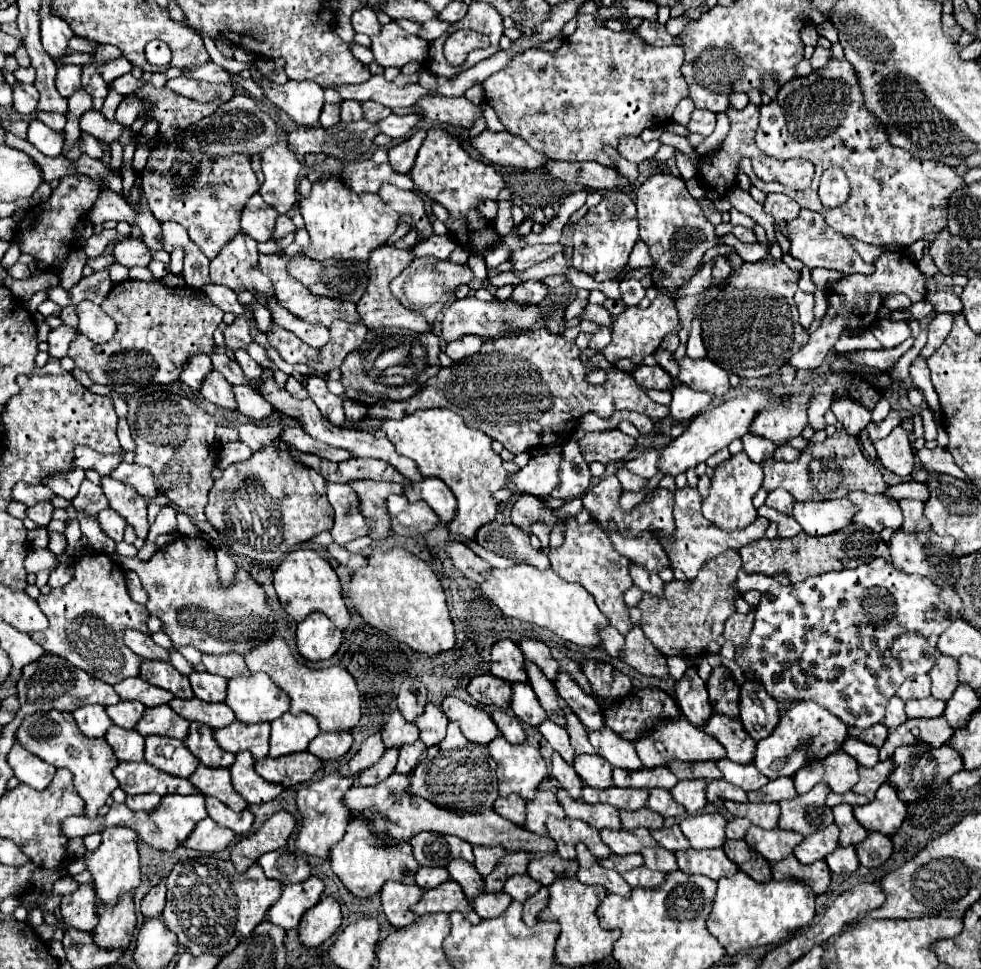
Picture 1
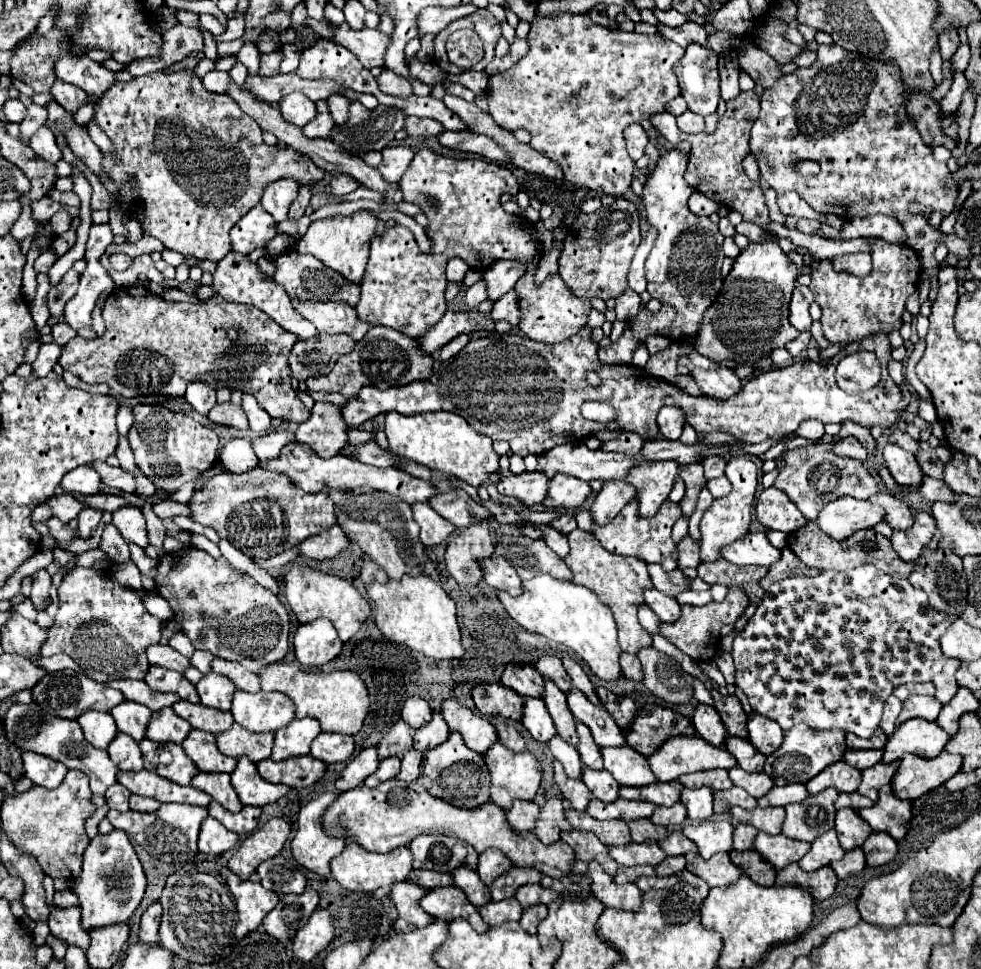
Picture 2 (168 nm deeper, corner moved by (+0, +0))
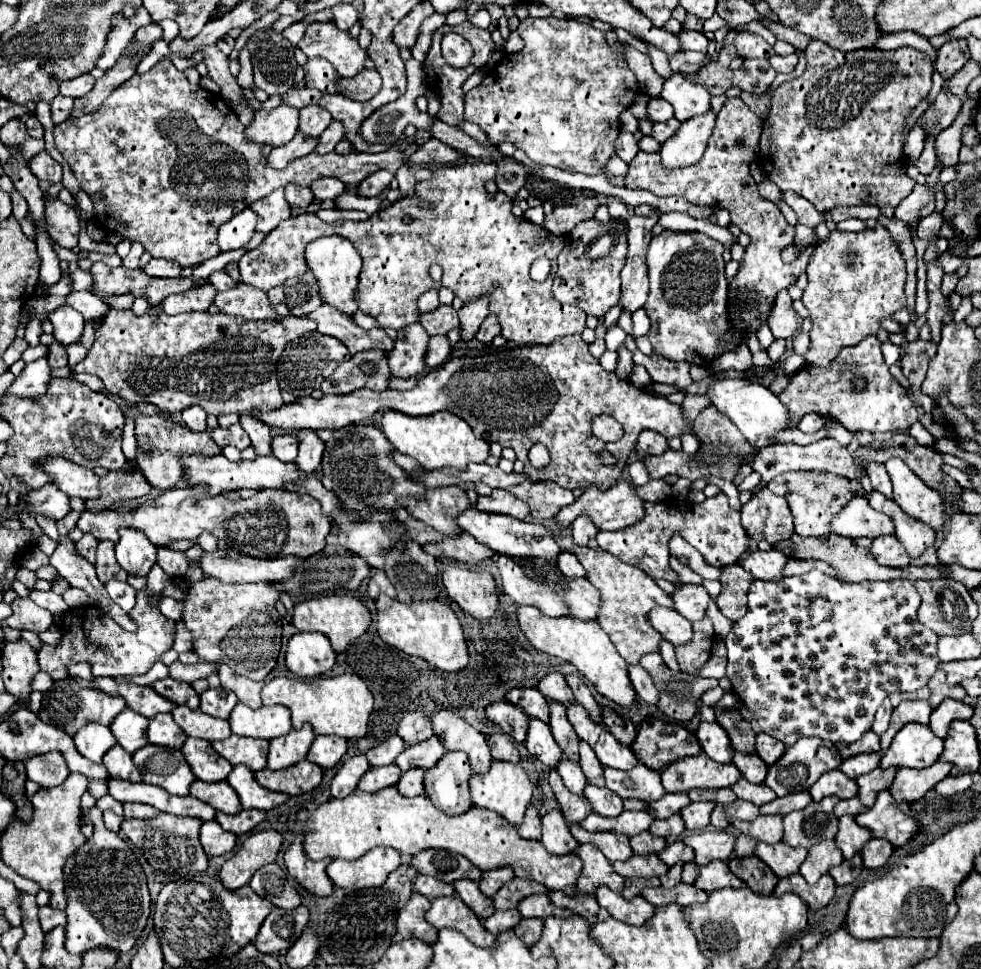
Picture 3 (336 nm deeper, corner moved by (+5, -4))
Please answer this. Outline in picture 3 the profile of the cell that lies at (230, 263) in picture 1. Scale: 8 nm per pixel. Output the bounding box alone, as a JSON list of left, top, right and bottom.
[215,281,277,319]

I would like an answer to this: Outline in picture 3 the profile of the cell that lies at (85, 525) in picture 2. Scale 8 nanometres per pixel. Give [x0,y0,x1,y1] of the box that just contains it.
[77,535,97,563]

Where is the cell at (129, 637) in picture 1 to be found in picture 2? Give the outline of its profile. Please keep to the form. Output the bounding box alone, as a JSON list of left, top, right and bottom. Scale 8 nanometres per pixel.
[148,645,192,673]

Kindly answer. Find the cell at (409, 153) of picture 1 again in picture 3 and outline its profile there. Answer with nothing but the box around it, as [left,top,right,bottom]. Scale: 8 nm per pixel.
[357,169,395,197]

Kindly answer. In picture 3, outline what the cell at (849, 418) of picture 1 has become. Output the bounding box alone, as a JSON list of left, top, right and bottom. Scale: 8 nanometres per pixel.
[863,459,893,499]

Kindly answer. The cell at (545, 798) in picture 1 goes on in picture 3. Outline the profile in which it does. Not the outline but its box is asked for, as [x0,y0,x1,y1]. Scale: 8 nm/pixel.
[541,809,579,855]

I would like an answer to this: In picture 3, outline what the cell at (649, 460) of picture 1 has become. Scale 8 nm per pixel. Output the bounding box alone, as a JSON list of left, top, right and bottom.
[571,515,597,545]

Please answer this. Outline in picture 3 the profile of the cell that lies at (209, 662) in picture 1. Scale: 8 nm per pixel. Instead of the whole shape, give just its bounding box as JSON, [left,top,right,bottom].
[219,665,263,709]

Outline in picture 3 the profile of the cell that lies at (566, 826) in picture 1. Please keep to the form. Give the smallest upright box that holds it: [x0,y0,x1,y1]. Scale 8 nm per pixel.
[573,845,625,895]

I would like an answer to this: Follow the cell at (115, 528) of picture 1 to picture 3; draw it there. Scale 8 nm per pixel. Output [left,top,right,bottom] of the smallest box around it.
[95,539,127,581]

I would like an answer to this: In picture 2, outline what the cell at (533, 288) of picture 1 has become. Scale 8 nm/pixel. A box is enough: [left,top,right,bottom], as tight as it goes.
[490,291,520,325]

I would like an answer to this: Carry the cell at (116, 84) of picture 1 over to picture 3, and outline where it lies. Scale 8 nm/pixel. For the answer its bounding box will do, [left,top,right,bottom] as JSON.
[59,73,95,99]

